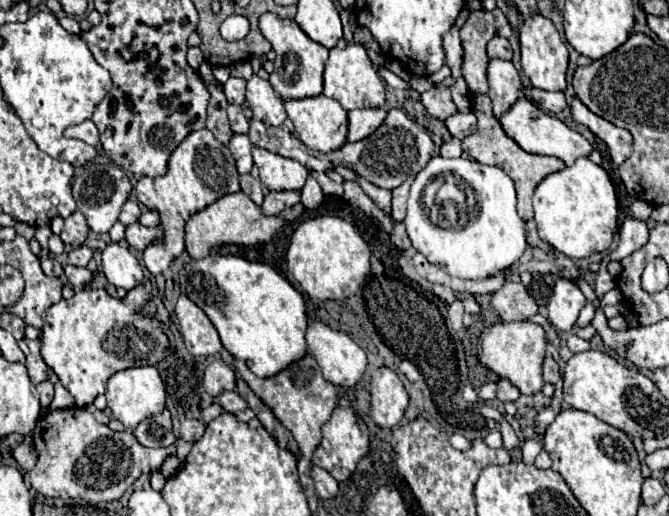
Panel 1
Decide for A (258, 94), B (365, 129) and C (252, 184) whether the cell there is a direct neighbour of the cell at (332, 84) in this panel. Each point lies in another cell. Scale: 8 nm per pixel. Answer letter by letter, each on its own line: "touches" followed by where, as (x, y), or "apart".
A: apart
B: touches (365, 107)
C: apart

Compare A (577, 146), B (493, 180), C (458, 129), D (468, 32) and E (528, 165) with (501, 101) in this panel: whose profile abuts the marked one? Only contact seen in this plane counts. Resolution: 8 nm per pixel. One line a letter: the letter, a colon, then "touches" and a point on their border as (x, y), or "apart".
A: touches (510, 107)
B: apart
C: apart
D: touches (486, 76)
E: touches (491, 105)

